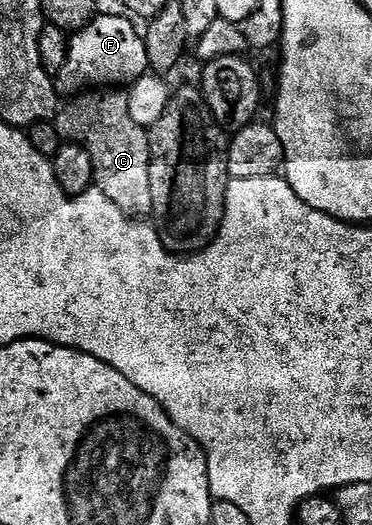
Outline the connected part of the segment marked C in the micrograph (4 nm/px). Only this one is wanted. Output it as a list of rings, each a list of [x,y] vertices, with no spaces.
[[[118,87],[87,91],[67,100],[56,118],[58,134],[67,142],[82,145],[92,155],[94,185],[131,219],[153,214],[150,178],[150,135],[147,126],[132,119],[128,111],[129,92]]]

